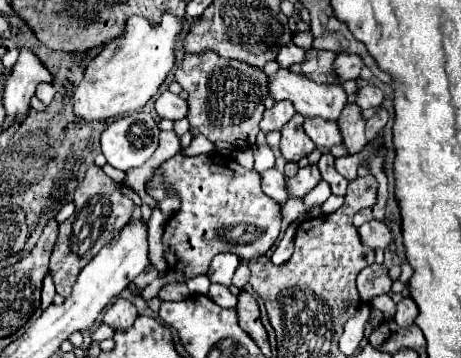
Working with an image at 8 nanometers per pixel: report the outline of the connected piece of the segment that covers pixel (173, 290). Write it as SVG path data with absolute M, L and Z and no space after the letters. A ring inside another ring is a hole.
M170 283L159 291L157 297L161 301L181 301L187 299L190 296L189 294L184 283Z

